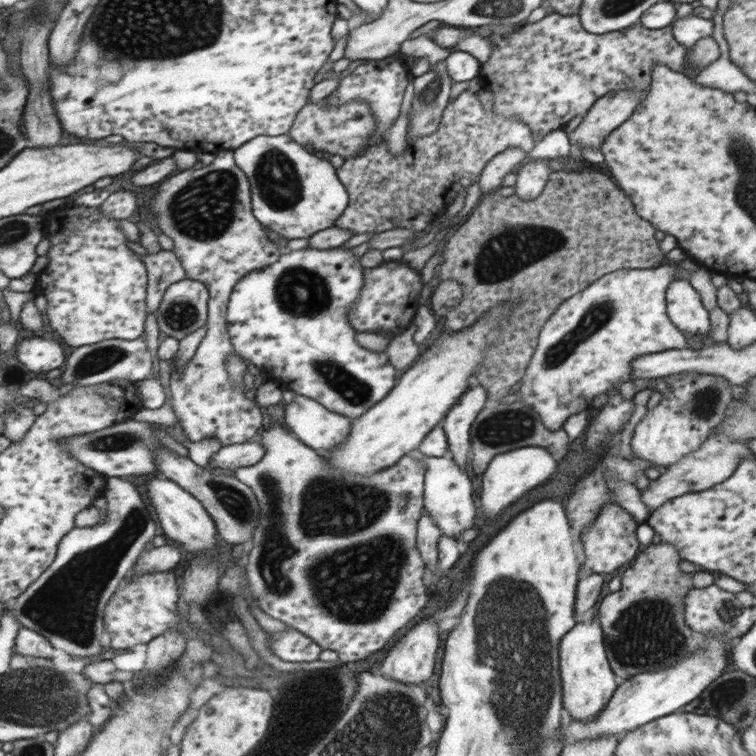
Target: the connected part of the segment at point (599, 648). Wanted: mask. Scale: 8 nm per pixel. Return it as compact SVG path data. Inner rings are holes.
M576 623L559 642L559 669L562 682L562 706L578 722L590 722L606 708L620 680L614 674L605 651L605 638L600 623Z

